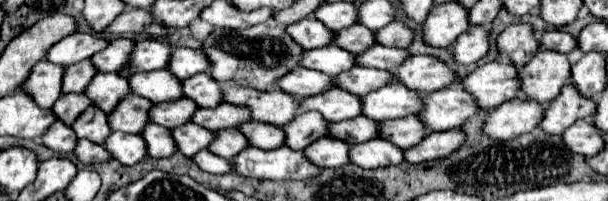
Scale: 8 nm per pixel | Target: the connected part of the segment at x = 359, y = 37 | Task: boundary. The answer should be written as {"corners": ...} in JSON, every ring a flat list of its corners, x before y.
{"corners":[[354,24,352,28,344,28,340,32,336,32,336,40,332,40,332,44,344,48,346,52,358,54,364,52,366,48,374,46,374,32,364,28,362,24]]}

